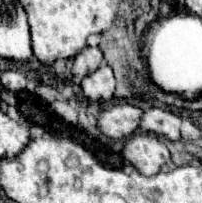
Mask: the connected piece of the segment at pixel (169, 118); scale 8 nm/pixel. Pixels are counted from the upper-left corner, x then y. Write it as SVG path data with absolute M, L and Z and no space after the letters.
M151 107L143 113L139 127L143 131L149 133L157 133L157 135L165 135L167 139L179 139L179 127L181 127L181 119L177 115L173 115L167 109L159 109L159 107Z

